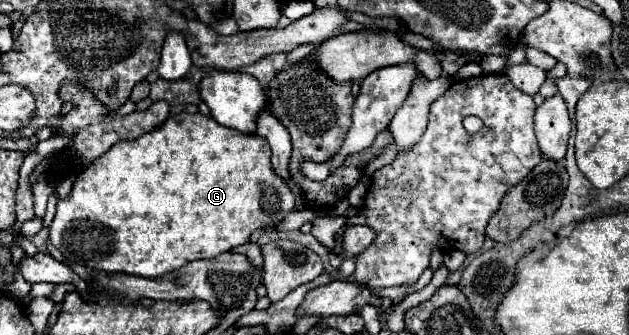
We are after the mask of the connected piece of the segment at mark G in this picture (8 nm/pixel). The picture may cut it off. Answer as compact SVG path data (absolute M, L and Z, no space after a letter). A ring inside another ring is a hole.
M182 112L182 114L170 114L168 120L160 128L152 130L150 134L144 134L136 140L120 142L120 144L112 146L104 156L96 158L88 168L84 168L74 182L70 198L58 200L58 204L56 204L56 216L54 216L54 222L50 224L50 240L68 260L82 264L90 270L124 272L124 274L136 274L136 276L144 276L144 278L160 278L172 270L178 270L180 266L184 266L188 262L202 260L202 258L216 258L222 252L228 252L228 250L234 250L236 246L246 244L254 230L258 230L266 224L282 222L286 218L286 214L292 210L294 210L294 196L292 196L288 184L284 184L284 180L280 180L272 172L268 142L264 138L244 136L242 132L236 132L232 128L224 128L214 118L202 116L200 112L198 114Z

